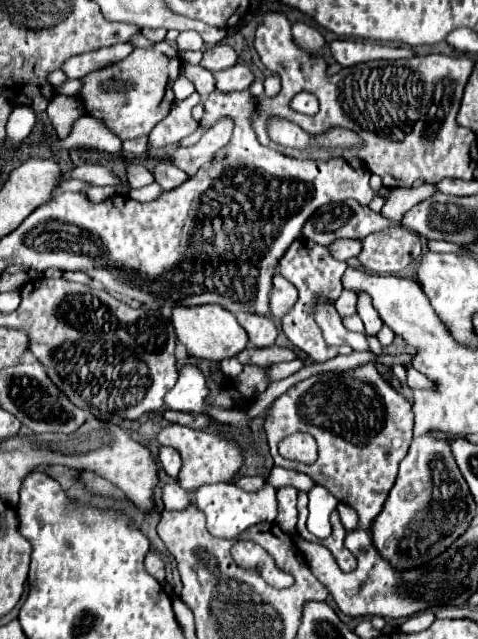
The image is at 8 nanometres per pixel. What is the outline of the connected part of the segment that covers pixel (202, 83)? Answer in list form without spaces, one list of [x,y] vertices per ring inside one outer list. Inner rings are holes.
[[[183,65],[183,75],[195,85],[197,93],[201,97],[209,95],[211,91],[215,91],[215,79],[213,79],[213,73],[203,69],[201,65]]]

